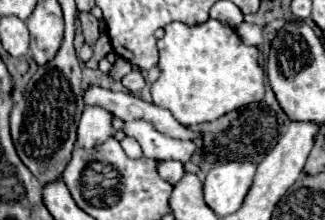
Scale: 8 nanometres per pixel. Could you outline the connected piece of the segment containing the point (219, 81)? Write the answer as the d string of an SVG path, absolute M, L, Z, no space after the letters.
M216 19L198 25L170 23L166 35L158 41L160 77L152 85L152 99L158 107L168 109L180 125L198 125L244 105L262 101L264 71L258 65L258 49L244 45L238 33Z

